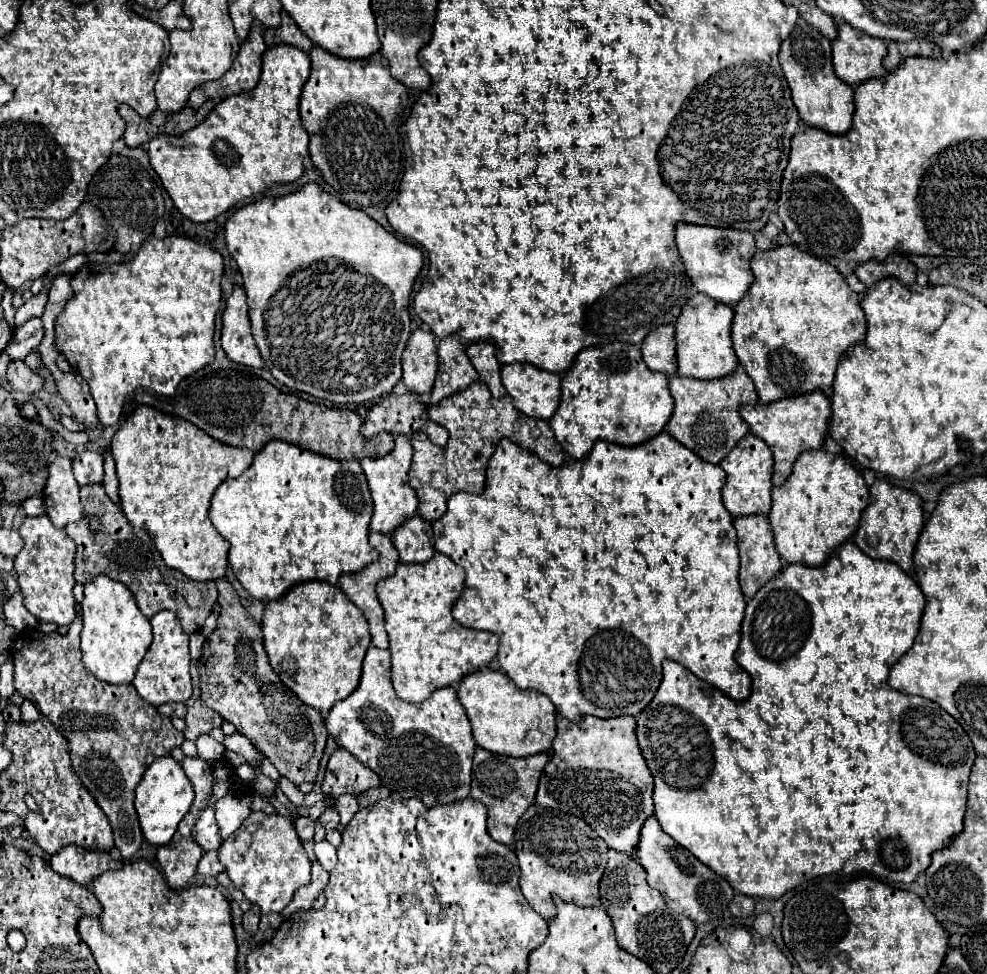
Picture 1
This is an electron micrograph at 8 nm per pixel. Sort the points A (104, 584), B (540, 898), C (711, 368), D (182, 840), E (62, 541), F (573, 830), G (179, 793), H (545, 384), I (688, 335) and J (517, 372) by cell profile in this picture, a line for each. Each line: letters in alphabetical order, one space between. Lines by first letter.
A
B F
C I
D
E
G
H J

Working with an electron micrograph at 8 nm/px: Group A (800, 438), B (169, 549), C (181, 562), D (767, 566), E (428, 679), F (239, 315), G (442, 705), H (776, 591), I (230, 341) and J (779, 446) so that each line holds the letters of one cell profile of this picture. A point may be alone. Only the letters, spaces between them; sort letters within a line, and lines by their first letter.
A J
B C
D
E
F I
G
H

